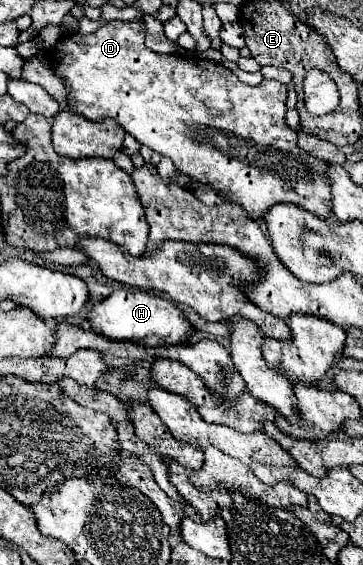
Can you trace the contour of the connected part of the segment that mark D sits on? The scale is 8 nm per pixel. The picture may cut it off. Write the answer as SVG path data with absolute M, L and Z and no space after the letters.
M136 19L136 21L108 21L106 25L102 25L100 29L96 29L94 33L90 35L80 35L80 33L74 33L74 35L68 35L68 39L62 39L56 43L56 49L58 49L58 55L54 55L54 71L64 79L64 85L70 93L70 105L74 111L78 111L80 115L84 115L86 119L90 121L102 121L102 119L112 119L116 125L120 125L126 133L130 133L138 143L150 147L152 151L172 159L172 163L178 167L178 171L182 171L184 175L196 179L200 185L208 185L210 189L214 189L218 195L226 197L230 203L236 203L240 205L248 217L252 217L254 221L258 219L264 219L266 215L266 209L272 209L274 205L278 203L292 203L292 205L298 205L306 211L310 211L312 215L324 219L324 221L332 221L332 193L330 193L330 177L328 177L328 161L324 159L318 159L318 157L312 157L310 153L302 151L298 147L298 135L294 129L290 129L284 121L284 113L286 113L286 93L288 93L288 87L280 81L268 81L264 79L260 85L246 85L242 83L230 69L226 69L224 65L220 63L212 63L208 59L184 59L184 57L176 57L176 55L160 55L160 53L154 53L150 51L146 45L144 45L144 37L146 37L146 25L142 19Z

